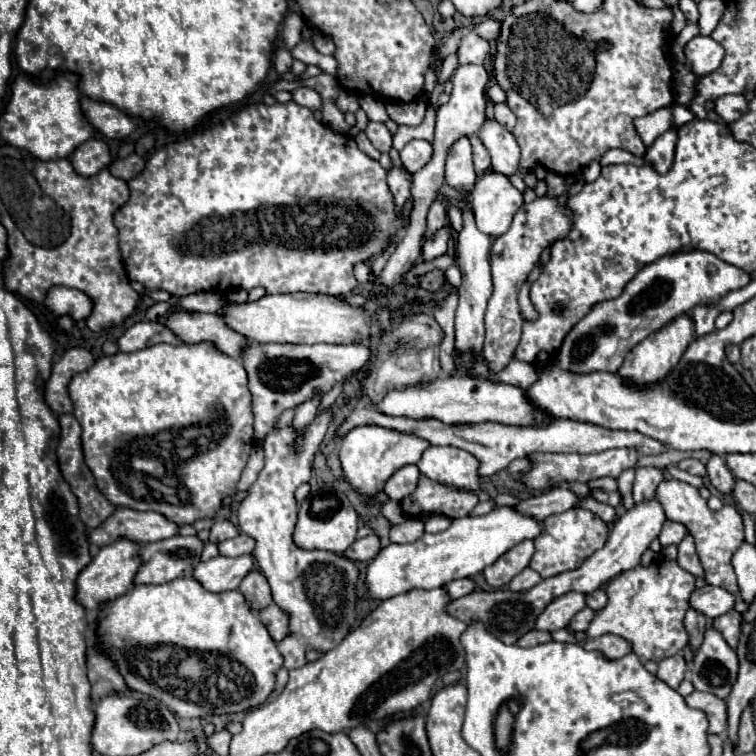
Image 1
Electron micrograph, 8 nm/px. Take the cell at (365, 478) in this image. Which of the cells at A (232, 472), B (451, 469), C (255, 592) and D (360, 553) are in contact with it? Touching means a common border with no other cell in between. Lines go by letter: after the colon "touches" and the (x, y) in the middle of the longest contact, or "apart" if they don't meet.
A: apart
B: touches (422, 454)
C: apart
D: apart

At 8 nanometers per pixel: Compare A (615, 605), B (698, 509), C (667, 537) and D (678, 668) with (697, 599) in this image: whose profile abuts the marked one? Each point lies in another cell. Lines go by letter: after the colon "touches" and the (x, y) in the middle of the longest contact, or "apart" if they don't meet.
A: touches (689, 597)
B: touches (722, 587)
C: apart
D: apart

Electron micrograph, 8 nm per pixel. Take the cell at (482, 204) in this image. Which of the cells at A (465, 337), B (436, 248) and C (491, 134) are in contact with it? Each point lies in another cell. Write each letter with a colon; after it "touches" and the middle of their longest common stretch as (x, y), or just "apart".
A: touches (477, 225)
B: apart
C: touches (501, 173)

